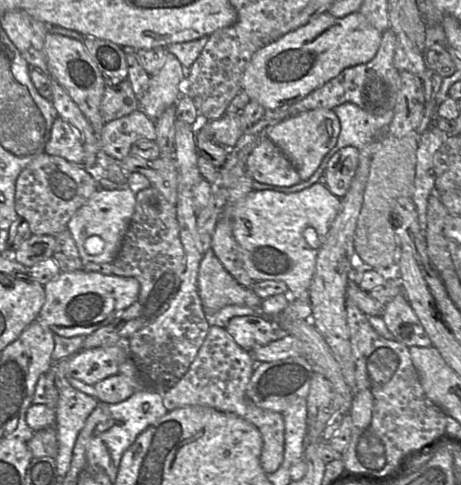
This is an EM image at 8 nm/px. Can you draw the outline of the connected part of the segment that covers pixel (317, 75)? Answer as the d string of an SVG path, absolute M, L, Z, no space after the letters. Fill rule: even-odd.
M358 11L342 18L321 13L307 24L258 50L247 65L241 88L266 110L292 104L339 75L344 69L365 64L376 55L382 33Z

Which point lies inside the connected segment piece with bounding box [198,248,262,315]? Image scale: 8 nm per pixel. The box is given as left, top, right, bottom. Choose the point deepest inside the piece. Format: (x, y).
(217, 288)

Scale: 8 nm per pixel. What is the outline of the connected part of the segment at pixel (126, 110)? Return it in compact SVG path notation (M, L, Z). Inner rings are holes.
M128 79L113 86L106 86L100 104L104 123L121 118L139 108L138 100Z

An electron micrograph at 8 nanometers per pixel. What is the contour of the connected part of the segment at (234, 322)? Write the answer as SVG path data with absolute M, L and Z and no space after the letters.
M234 316L225 327L241 348L251 351L278 339L283 333L274 319L266 316Z

